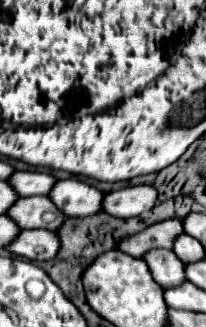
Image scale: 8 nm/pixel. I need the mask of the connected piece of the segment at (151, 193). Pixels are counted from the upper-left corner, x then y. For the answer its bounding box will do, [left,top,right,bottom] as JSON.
[101,186,157,218]

